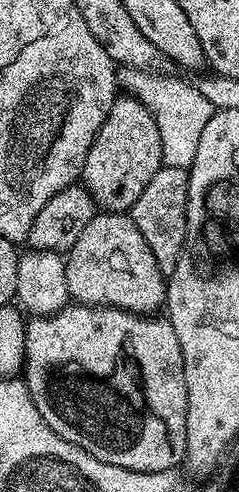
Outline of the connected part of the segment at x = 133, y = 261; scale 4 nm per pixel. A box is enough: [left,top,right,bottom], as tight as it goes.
[66,213,168,316]

